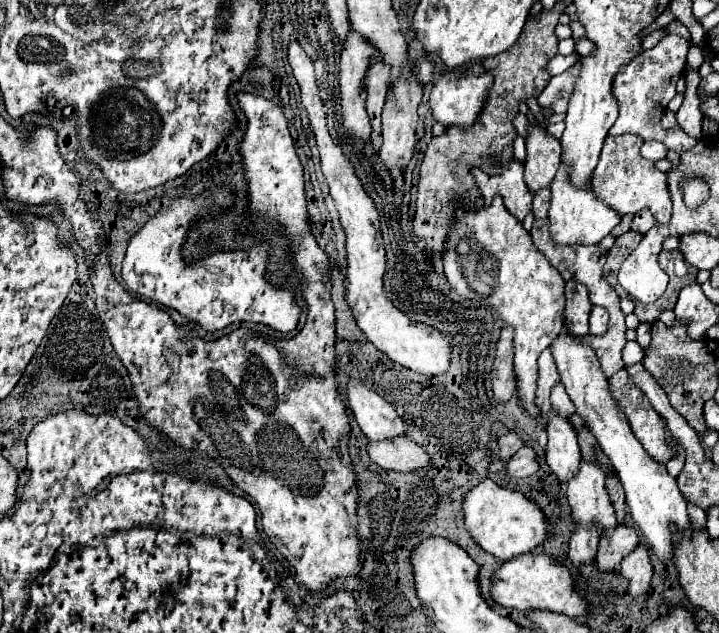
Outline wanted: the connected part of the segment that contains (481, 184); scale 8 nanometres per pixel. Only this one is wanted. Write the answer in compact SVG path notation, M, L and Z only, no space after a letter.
M512 158L510 166L502 168L502 172L496 176L482 172L478 166L470 168L470 172L480 192L484 194L486 204L490 204L490 198L494 194L502 194L508 212L518 220L524 220L524 216L532 212L532 194L522 178L522 162L518 162L516 158Z

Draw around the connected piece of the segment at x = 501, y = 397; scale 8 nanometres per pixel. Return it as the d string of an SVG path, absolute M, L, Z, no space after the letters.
M510 326L502 328L502 336L498 342L496 358L494 358L494 370L492 370L492 386L494 386L494 396L500 404L508 402L510 396L516 392L516 378L514 378L514 348L512 348L512 338L514 330Z

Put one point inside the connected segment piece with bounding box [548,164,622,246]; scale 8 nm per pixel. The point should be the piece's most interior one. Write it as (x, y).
(576, 216)

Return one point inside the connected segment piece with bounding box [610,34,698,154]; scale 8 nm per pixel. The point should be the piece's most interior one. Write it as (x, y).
(643, 89)

